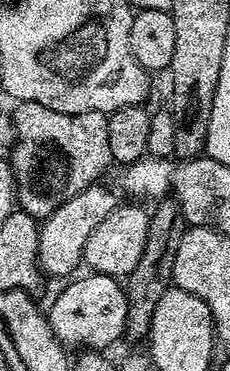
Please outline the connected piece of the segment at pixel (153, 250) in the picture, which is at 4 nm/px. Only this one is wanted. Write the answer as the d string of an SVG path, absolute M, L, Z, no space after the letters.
M174 195L165 196L155 204L148 218L146 246L142 258L135 265L126 279L128 292L128 307L123 340L128 343L140 344L147 338L153 321L154 309L158 301L165 295L173 284L173 269L175 254L185 235L188 224L178 198Z

